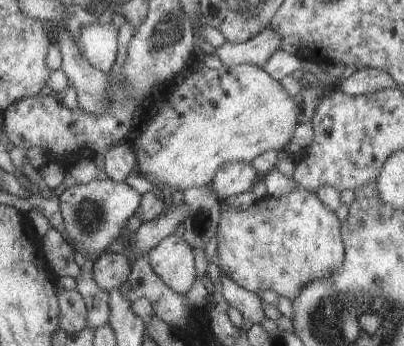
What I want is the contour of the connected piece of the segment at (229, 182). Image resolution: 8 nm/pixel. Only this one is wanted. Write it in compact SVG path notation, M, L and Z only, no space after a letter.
M249 162L225 163L215 175L211 189L221 200L251 192L262 176Z

